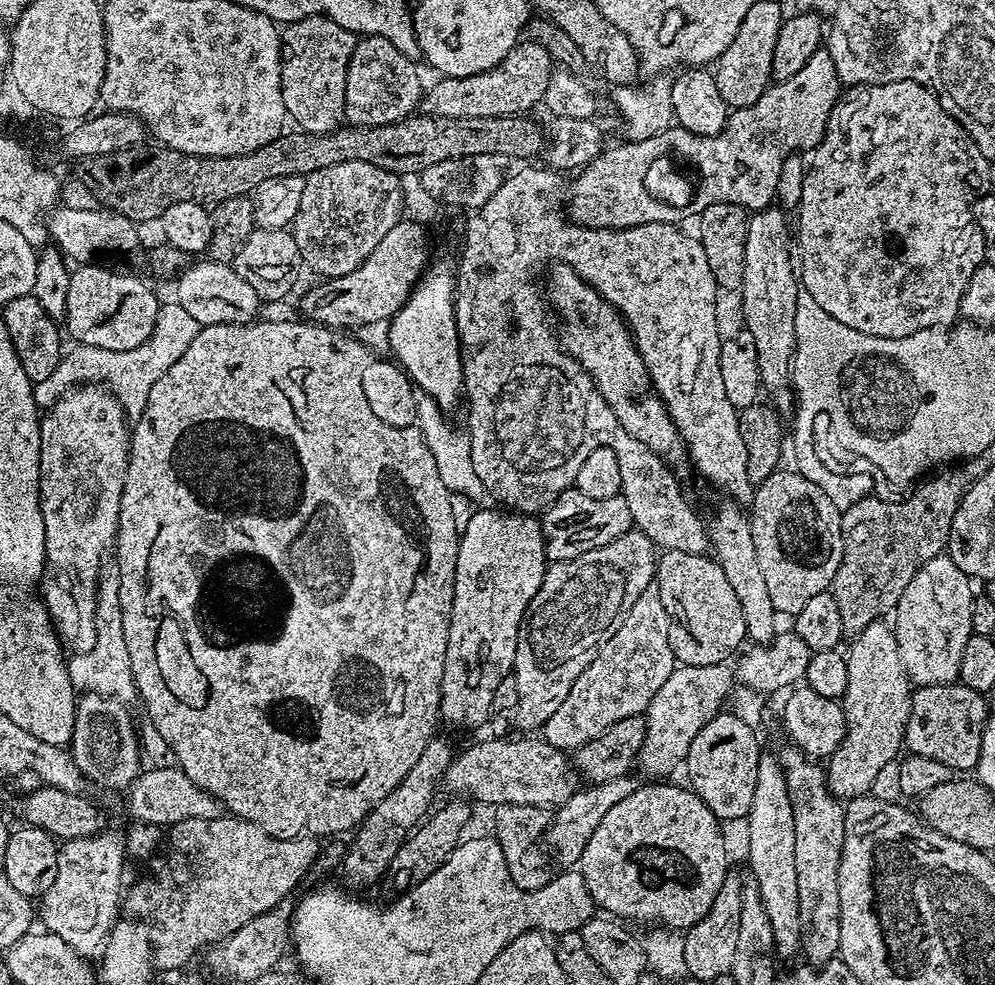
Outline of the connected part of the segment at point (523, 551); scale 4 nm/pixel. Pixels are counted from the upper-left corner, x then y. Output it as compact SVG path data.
M488 507L476 510L465 524L463 521L460 532L452 617L440 691L440 720L456 728L476 728L483 720L485 723L489 719L494 690L498 690L502 678L511 673L524 611L530 606L534 594L538 594L538 586L542 584L546 567L546 545L541 521L532 514Z

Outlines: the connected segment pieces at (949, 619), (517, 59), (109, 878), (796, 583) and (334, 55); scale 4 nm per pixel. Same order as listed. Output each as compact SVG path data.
M941 554L930 558L930 562L910 578L910 586L902 590L902 598L894 609L894 631L902 666L913 685L925 688L959 681L962 649L973 636L970 626L972 584L950 557Z
M521 39L490 70L479 72L473 76L445 76L437 79L432 89L425 91L422 96L422 112L426 116L441 116L442 118L490 118L491 116L522 116L531 113L535 104L539 105L544 99L548 83L552 80L554 63L552 56L538 43Z
M101 831L84 840L66 840L59 845L58 874L50 890L38 900L38 920L43 931L62 938L78 955L92 958L104 948L122 900L120 879L124 876L126 840L116 832Z
M777 470L770 474L761 484L755 485L750 505L750 519L754 534L754 550L758 550L758 566L762 566L762 574L770 593L770 602L774 602L777 613L794 618L802 606L810 598L829 591L834 582L834 574L838 574L838 566L842 562L842 526L841 509L834 506L830 498L810 478L795 470Z
M307 16L283 29L280 66L283 102L289 108L304 106L299 124L303 131L332 132L344 120L346 70L357 39L355 33L326 16Z

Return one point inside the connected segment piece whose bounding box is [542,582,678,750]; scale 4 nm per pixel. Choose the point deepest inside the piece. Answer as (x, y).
(628, 670)

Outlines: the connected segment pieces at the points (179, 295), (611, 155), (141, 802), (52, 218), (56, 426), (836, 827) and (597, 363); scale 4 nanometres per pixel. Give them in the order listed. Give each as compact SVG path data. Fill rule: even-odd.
M209 258L201 259L201 264L189 263L175 277L176 294L174 300L196 319L199 324L251 324L262 307L260 295L237 272L231 263L219 264Z
M826 50L815 52L810 58L810 62L806 62L806 66L802 66L802 70L798 70L798 74L794 74L794 78L786 78L785 80L773 83L764 91L762 98L758 98L758 102L754 102L754 106L731 109L728 113L728 120L724 123L724 129L717 136L699 136L685 128L673 126L645 140L623 142L624 144L616 144L613 148L612 145L605 147L604 151L598 154L598 158L594 158L584 168L579 169L575 173L576 181L573 182L572 189L569 192L567 189L566 192L566 215L572 223L581 224L584 228L633 228L639 224L679 225L681 223L680 220L688 220L691 216L692 219L698 218L704 213L706 206L714 206L718 202L737 204L738 206L747 208L749 213L761 212L763 208L773 207L774 201L777 199L778 174L782 170L782 162L790 155L803 153L805 151L803 148L815 150L819 146L824 137L824 131L828 125L830 114L834 110L834 106L841 95L842 85L830 54Z
M178 767L152 768L141 771L136 781L126 790L128 796L128 812L133 821L141 824L155 824L164 830L178 822L186 822L194 818L213 820L222 815L222 805L202 786L190 782L186 774Z
M62 204L49 212L46 223L49 235L55 238L55 245L67 259L76 264L91 263L107 260L106 258L110 256L130 254L137 250L140 240L134 221L105 208L77 210Z
M98 383L82 384L80 387L70 388L52 408L47 409L40 418L40 509L44 519L44 574L42 581L42 599L48 605L49 613L54 621L54 627L60 634L60 643L69 653L85 652L94 646L94 614L96 613L96 591L100 581L100 570L104 567L106 553L113 547L118 518L122 506L122 490L128 469L128 449L130 447L130 424L126 419L122 406L116 401L112 393Z
M785 746L778 752L778 759L784 777L786 790L790 790L790 806L794 806L794 870L798 874L798 910L802 918L800 946L802 956L809 965L829 964L837 959L840 951L840 907L838 906L838 866L840 851L844 845L844 810L845 805L832 795L828 788L828 777L825 769L820 768L815 759L805 752Z
M556 262L551 268L546 300L551 311L560 315L558 340L564 351L569 352L588 371L596 389L602 398L606 398L610 410L614 410L614 418L618 418L622 430L626 430L630 438L638 438L638 442L663 456L665 461L685 459L680 432L663 398L652 387L652 377L624 317L570 265Z

